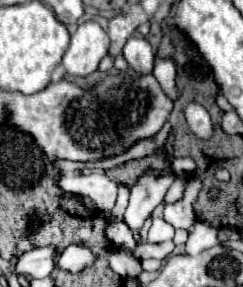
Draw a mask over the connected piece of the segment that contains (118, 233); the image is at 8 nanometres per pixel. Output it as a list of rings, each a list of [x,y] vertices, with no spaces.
[[[113,221],[109,223],[109,227],[105,229],[105,237],[117,247],[117,249],[123,249],[125,253],[131,253],[133,255],[133,249],[135,249],[135,239],[133,239],[133,233],[131,229],[123,223],[123,221]]]

